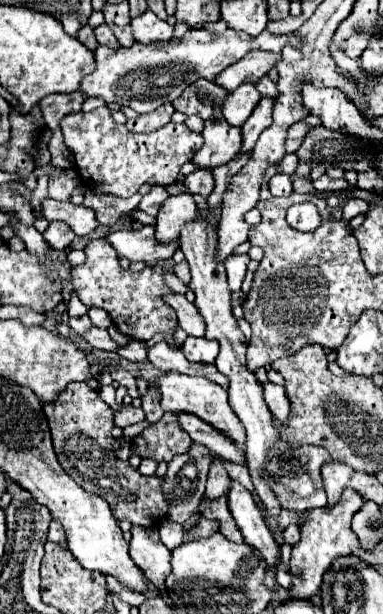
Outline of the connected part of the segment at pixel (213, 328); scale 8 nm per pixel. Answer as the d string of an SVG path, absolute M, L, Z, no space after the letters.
M220 208L216 210L216 214L210 212L210 210L206 214L198 212L198 218L194 222L188 222L184 226L182 234L180 234L180 250L184 252L186 262L190 264L190 272L192 272L190 288L196 294L194 304L196 304L196 308L200 310L200 314L206 322L206 338L208 340L218 340L218 344L220 344L220 354L218 354L214 364L222 374L226 374L230 378L230 388L228 388L230 406L238 414L240 422L246 428L246 466L250 468L252 482L256 486L258 496L262 498L262 502L266 504L266 510L270 512L270 516L266 518L266 524L268 524L270 530L274 530L276 518L278 518L282 508L276 502L276 496L272 494L268 480L264 480L260 476L260 472L266 466L266 452L270 452L274 448L274 444L280 440L280 434L272 426L272 414L270 414L270 410L264 402L262 386L260 386L256 374L246 368L246 338L240 332L240 328L236 324L236 318L232 314L230 288L228 288L228 282L226 282L224 266L214 260L214 248L216 248L216 238L218 238L216 236L218 220L220 220Z

